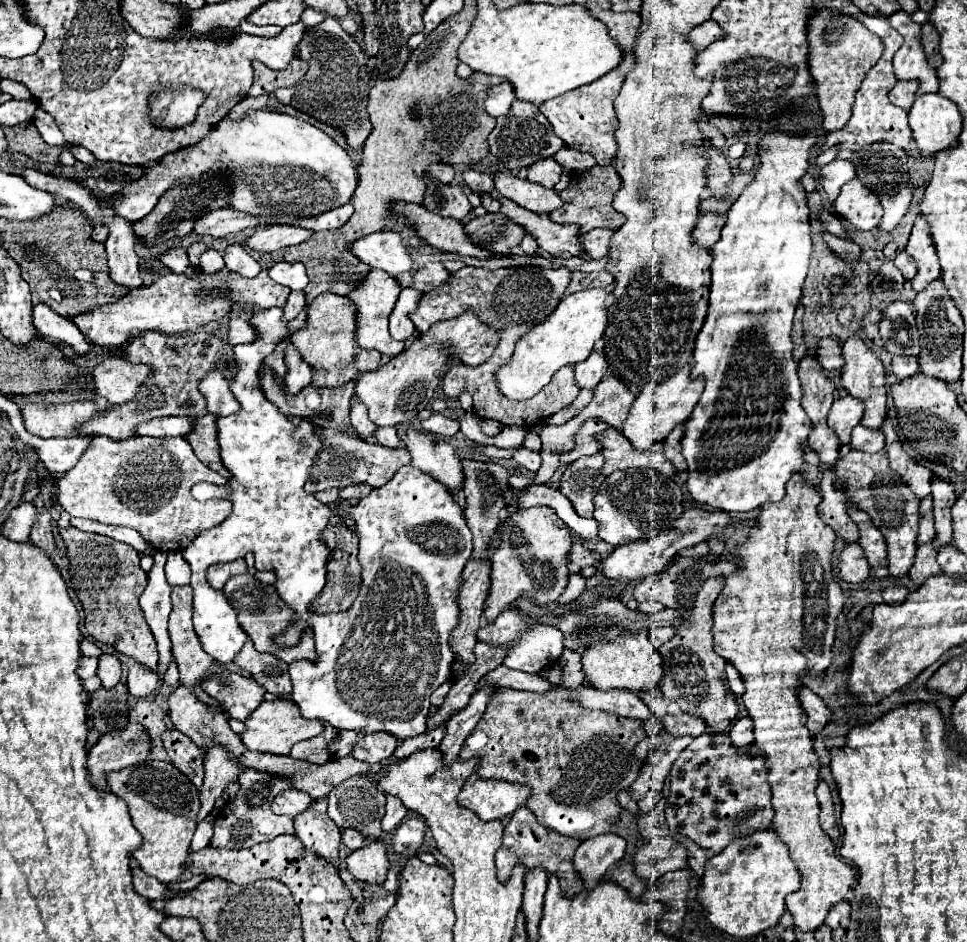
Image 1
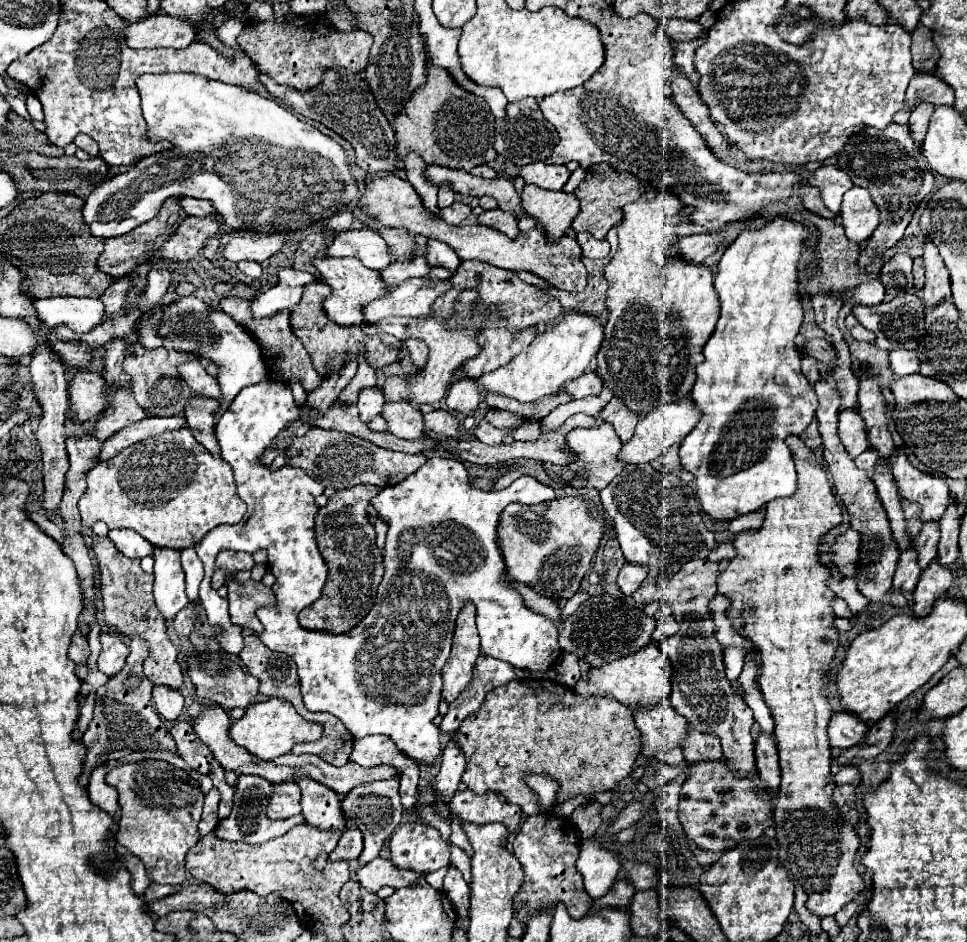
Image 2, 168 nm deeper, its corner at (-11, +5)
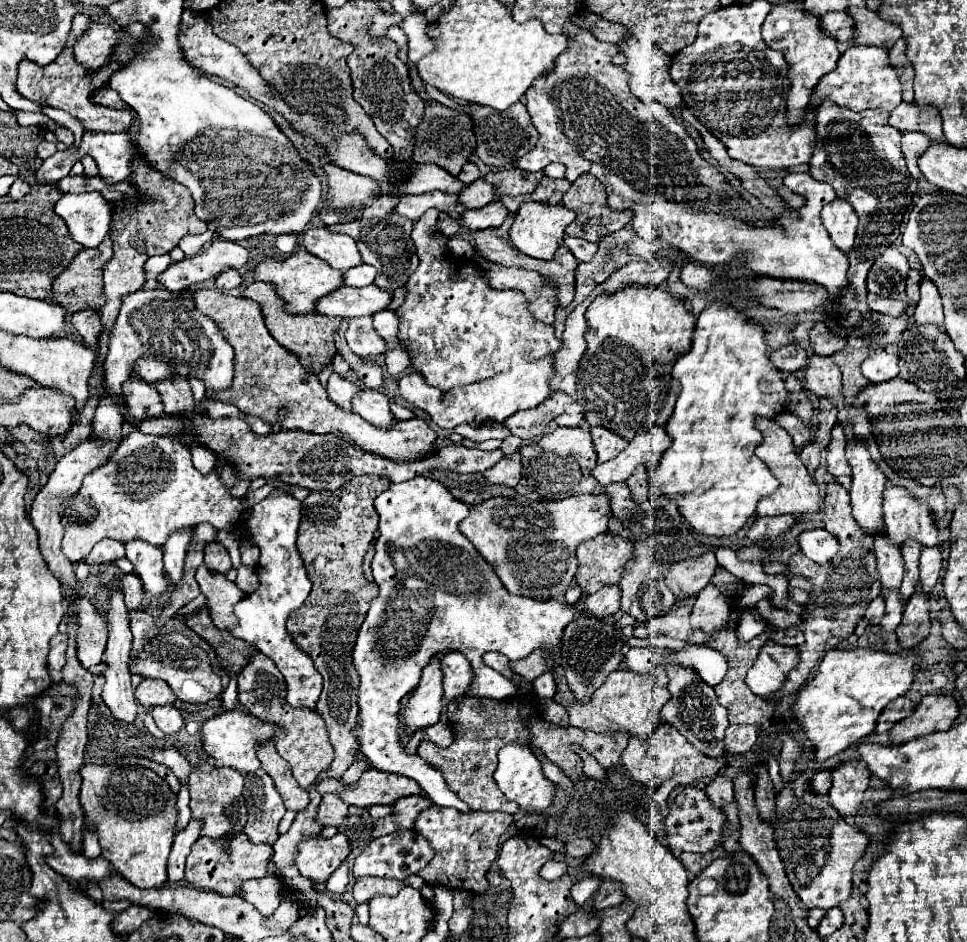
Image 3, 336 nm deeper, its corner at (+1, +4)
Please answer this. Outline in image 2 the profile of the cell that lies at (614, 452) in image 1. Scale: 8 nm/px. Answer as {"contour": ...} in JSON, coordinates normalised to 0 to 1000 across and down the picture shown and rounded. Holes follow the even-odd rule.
{"contour":[[[623,449],[618,453],[608,453],[608,455],[592,455],[585,462],[585,477],[594,483],[594,489],[587,492],[585,496],[581,496],[577,500],[577,506],[592,517],[606,517],[606,519],[625,519],[643,498],[645,494],[641,494],[641,489],[637,489],[637,481],[641,479],[643,470],[637,464],[637,460],[633,460],[633,453]]]}

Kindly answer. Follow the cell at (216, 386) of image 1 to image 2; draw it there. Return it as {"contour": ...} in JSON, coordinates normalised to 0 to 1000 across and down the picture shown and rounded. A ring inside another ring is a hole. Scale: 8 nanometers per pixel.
{"contour":[[[203,381],[199,383],[192,383],[192,385],[186,385],[184,390],[184,398],[192,404],[192,409],[205,417],[205,419],[211,419],[211,421],[228,421],[228,411],[223,409],[223,400],[217,400],[213,394],[211,394],[211,387]]]}

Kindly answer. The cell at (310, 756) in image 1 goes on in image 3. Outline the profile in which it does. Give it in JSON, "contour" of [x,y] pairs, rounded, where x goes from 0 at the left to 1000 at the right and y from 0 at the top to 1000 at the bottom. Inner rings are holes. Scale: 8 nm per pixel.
{"contour":[[[265,692],[259,699],[256,707],[252,707],[252,711],[246,715],[246,745],[259,758],[265,758],[275,766],[283,766],[294,773],[290,783],[283,788],[285,796],[300,811],[302,822],[310,832],[310,837],[319,837],[331,824],[331,820],[343,811],[345,796],[339,786],[339,777],[333,760],[321,752],[302,752],[296,747],[294,741],[296,741],[294,718],[275,694]]]}

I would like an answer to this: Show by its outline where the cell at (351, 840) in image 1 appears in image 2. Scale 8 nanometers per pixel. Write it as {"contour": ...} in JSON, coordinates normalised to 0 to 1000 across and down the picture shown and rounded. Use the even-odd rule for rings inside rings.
{"contour":[[[368,878],[358,880],[354,891],[350,893],[347,901],[341,906],[341,914],[362,914],[362,912],[370,912],[374,901],[374,889],[372,882]]]}

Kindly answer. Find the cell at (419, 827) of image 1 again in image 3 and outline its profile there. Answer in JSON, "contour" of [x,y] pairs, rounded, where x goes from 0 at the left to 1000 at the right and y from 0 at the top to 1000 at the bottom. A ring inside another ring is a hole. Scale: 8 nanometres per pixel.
{"contour":[[[428,879],[424,881],[410,881],[405,885],[393,887],[389,892],[383,894],[383,898],[368,909],[366,919],[364,919],[364,928],[368,932],[372,930],[393,930],[393,932],[410,932],[410,934],[418,934],[424,928],[432,928],[438,919],[443,919],[443,915],[449,911],[449,902],[445,898],[445,894],[438,892],[436,885],[430,885]]]}

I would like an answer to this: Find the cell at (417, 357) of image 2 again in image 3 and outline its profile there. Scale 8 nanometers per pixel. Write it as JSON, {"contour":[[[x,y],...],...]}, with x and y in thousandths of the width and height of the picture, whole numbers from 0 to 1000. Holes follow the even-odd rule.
{"contour":[[[563,378],[556,382],[538,382],[525,395],[513,397],[492,408],[482,408],[457,416],[449,410],[443,410],[434,397],[424,395],[418,397],[414,403],[414,418],[428,431],[441,435],[455,454],[469,454],[474,450],[496,452],[498,448],[505,446],[519,448],[536,435],[544,435],[560,429],[569,418],[567,406],[571,403],[571,397],[573,397],[573,382],[571,378]]]}

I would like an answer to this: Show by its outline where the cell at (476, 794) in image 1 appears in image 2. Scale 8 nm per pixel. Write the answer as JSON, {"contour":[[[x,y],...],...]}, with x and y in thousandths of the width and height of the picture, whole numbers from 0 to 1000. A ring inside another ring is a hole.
{"contour":[[[486,838],[472,840],[472,844],[465,850],[461,850],[461,855],[465,859],[465,872],[467,872],[465,895],[476,899],[484,910],[488,910],[488,897],[478,880],[480,874],[490,874],[490,876],[519,874],[525,878],[527,884],[532,884],[540,867],[538,859],[513,846],[513,842],[503,842],[501,846],[496,846]]]}

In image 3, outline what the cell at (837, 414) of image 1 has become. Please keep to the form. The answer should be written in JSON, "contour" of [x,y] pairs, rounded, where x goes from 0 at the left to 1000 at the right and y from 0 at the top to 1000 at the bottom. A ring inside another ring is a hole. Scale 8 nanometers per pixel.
{"contour":[[[860,459],[860,467],[854,473],[854,490],[856,490],[856,501],[867,507],[871,503],[879,503],[879,495],[877,488],[873,484],[873,476],[875,476],[875,461],[869,459]]]}

